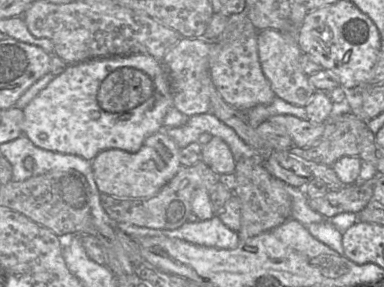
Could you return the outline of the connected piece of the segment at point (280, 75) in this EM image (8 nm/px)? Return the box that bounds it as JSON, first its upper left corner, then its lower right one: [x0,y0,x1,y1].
[257,29,316,107]

